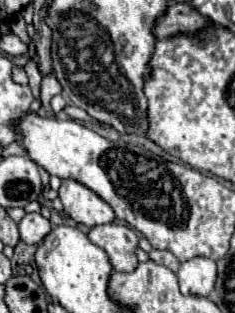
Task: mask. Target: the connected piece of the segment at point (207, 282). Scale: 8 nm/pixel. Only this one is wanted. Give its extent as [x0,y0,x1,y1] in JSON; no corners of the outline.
[177,257,217,297]

